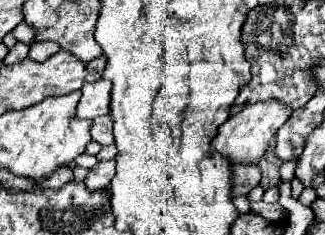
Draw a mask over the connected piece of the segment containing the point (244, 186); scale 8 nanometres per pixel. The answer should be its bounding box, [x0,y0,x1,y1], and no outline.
[233,163,261,197]

